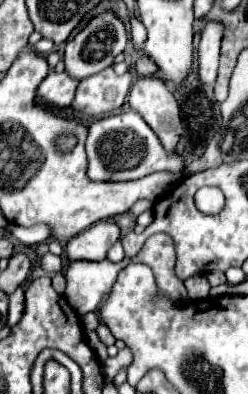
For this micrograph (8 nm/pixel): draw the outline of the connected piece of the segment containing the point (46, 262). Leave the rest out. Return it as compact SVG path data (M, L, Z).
M45 253L45 255L41 257L41 267L43 267L45 271L51 271L51 273L63 273L61 257L51 255L51 253Z

